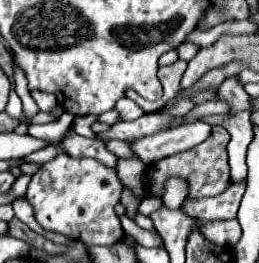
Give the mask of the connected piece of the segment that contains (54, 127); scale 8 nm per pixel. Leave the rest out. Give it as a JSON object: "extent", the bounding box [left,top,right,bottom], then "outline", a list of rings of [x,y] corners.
{"extent":[29,120,73,140],"outline":[[[55,120],[55,122],[49,122],[49,124],[43,124],[43,126],[29,126],[29,134],[35,136],[35,138],[45,138],[45,140],[59,140],[59,136],[71,126],[73,120]]]}

